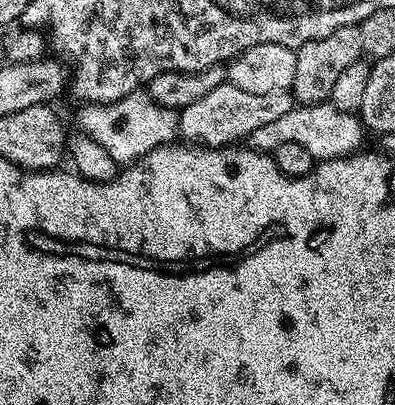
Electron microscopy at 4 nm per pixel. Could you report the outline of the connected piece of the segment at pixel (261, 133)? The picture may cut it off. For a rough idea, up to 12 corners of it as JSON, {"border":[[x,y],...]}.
{"border":[[331,101],[292,106],[246,143],[294,141],[313,161],[357,154],[366,128]]}

